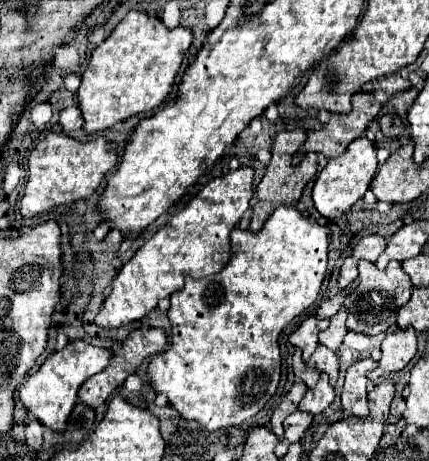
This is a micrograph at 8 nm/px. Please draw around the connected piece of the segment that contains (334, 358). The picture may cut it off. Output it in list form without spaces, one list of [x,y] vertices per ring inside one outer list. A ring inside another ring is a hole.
[[[318,345],[318,351],[314,351],[314,355],[308,359],[308,365],[324,371],[330,375],[330,383],[336,385],[338,379],[338,355],[334,351],[330,351],[326,345]]]

